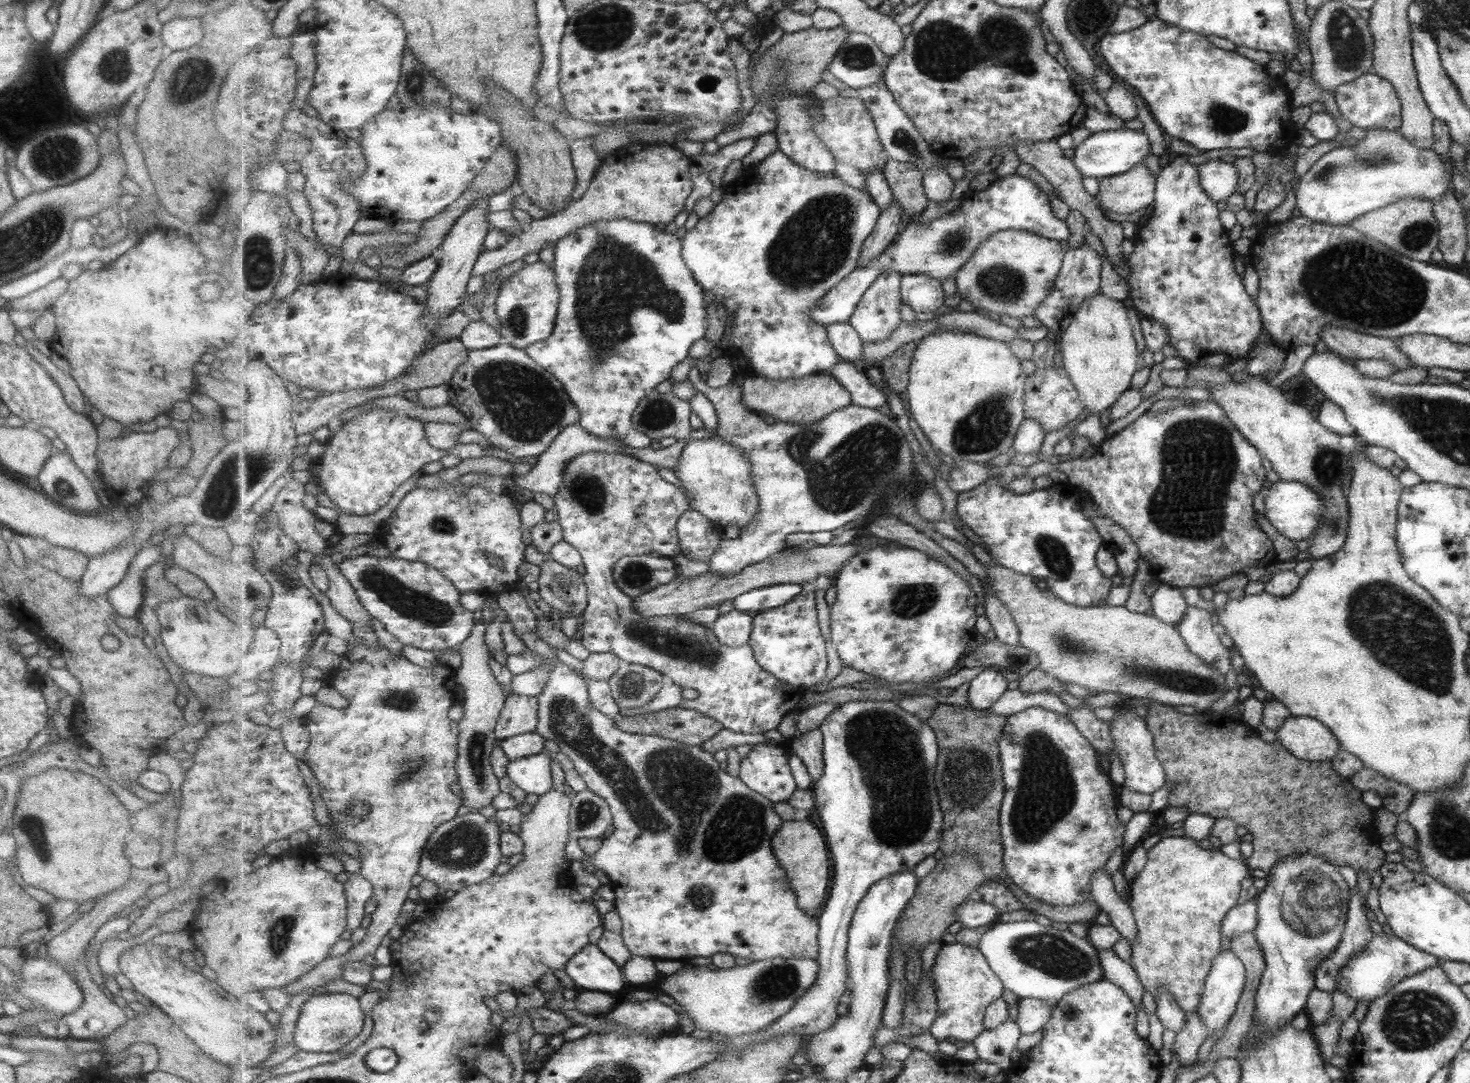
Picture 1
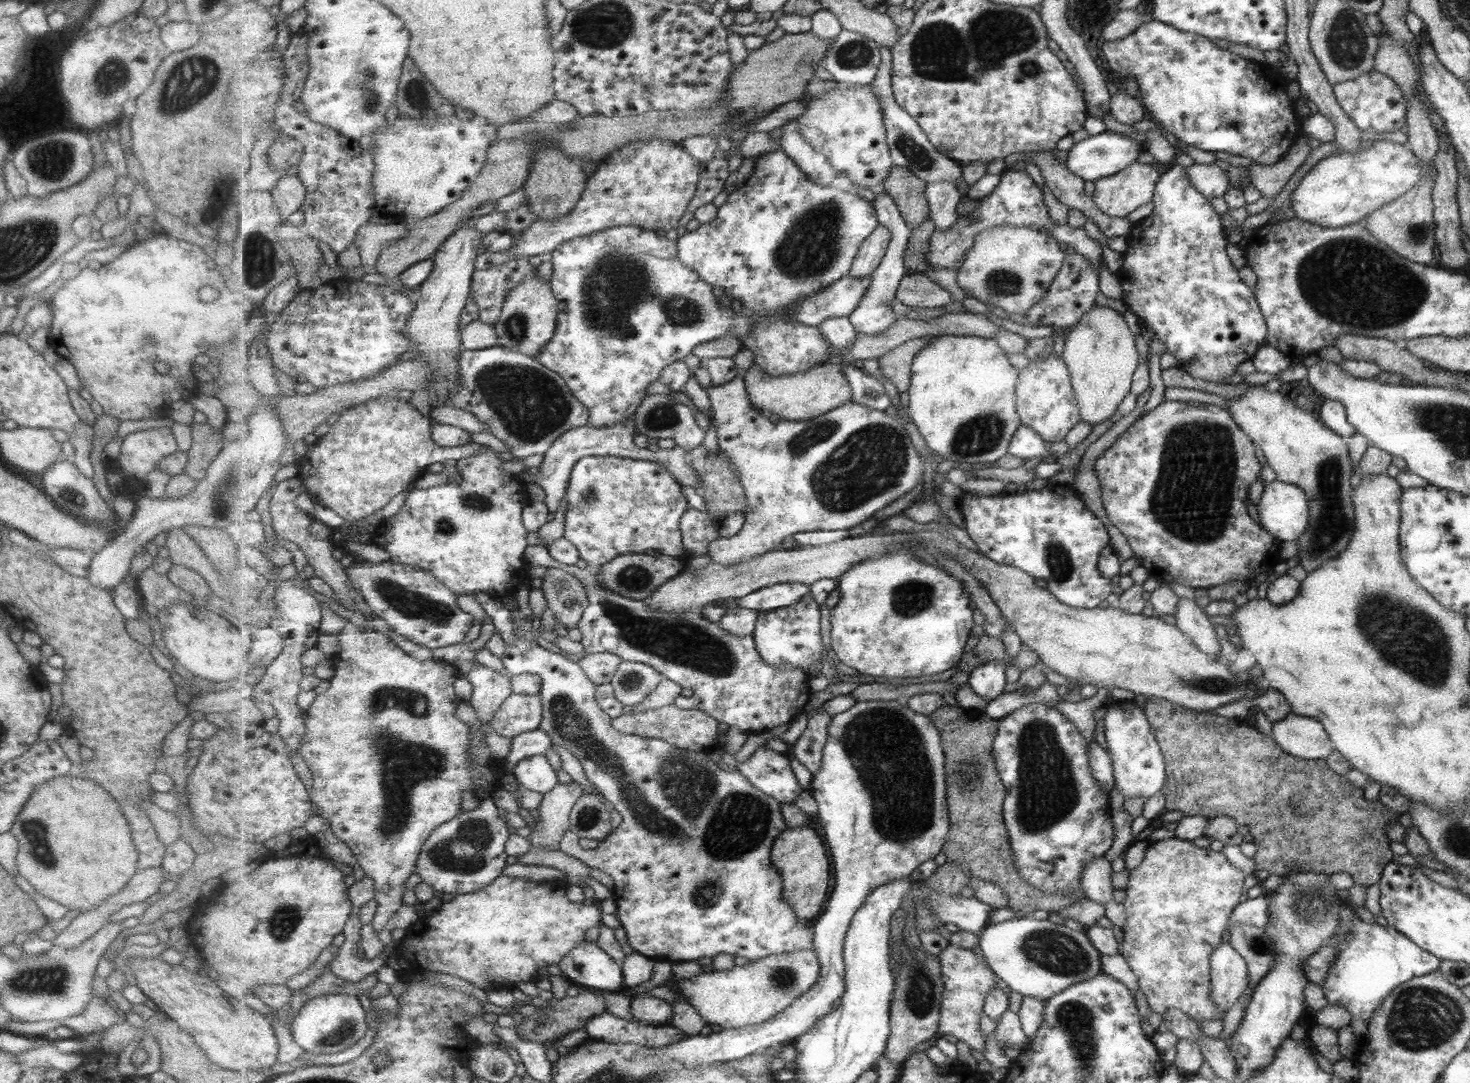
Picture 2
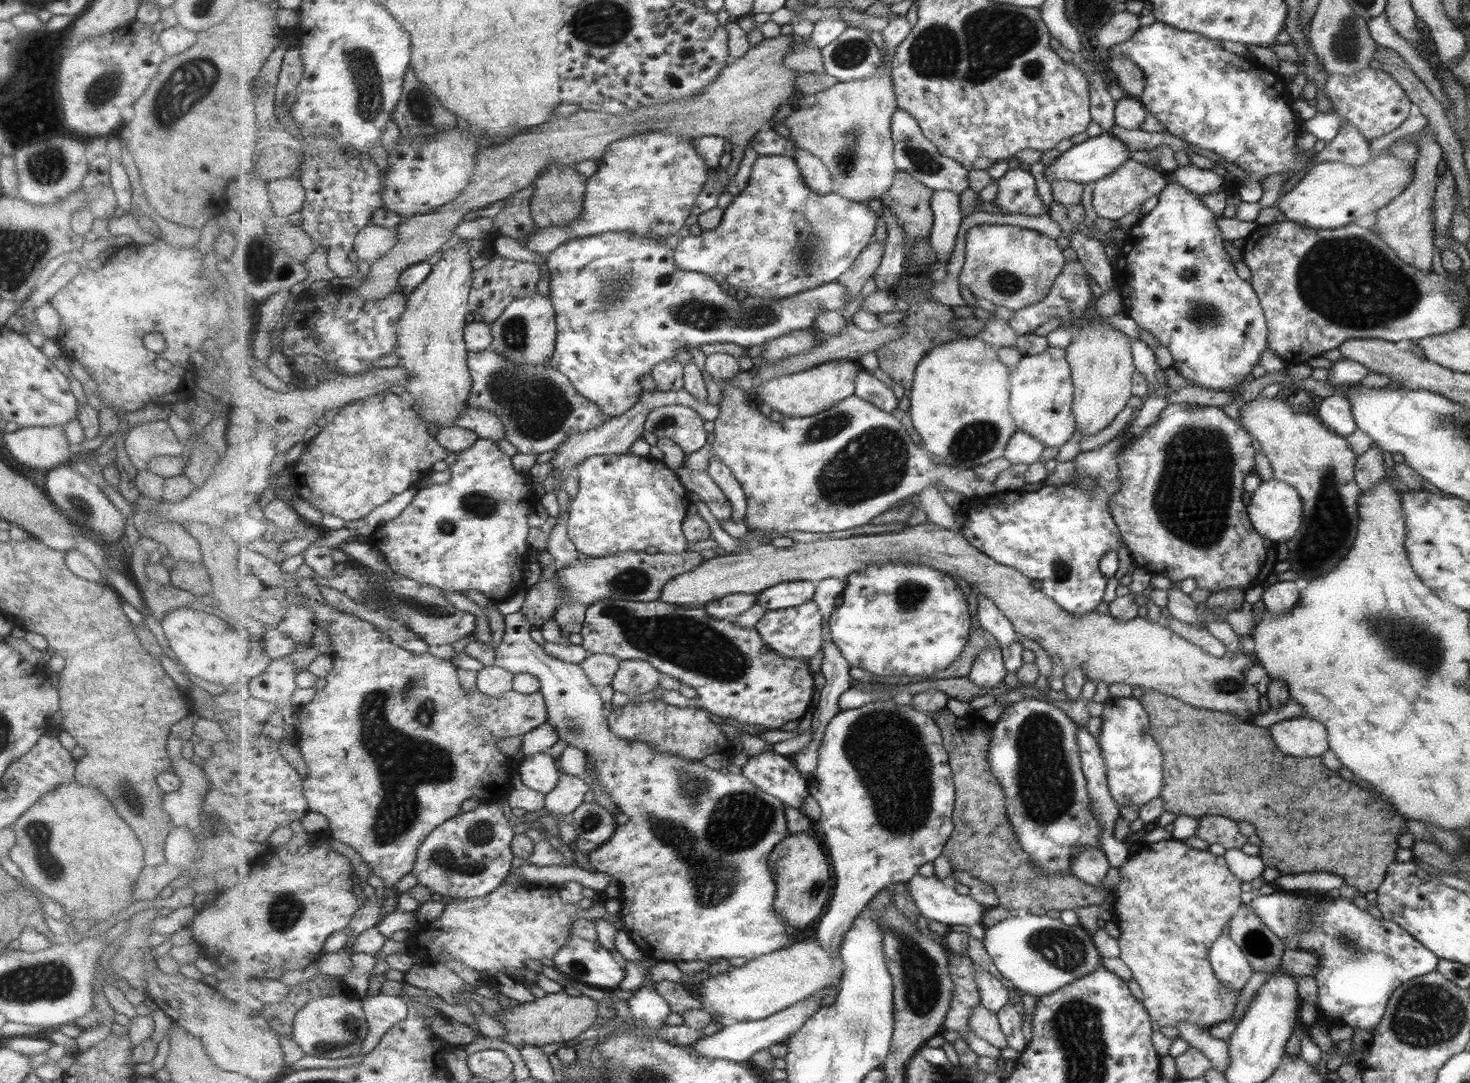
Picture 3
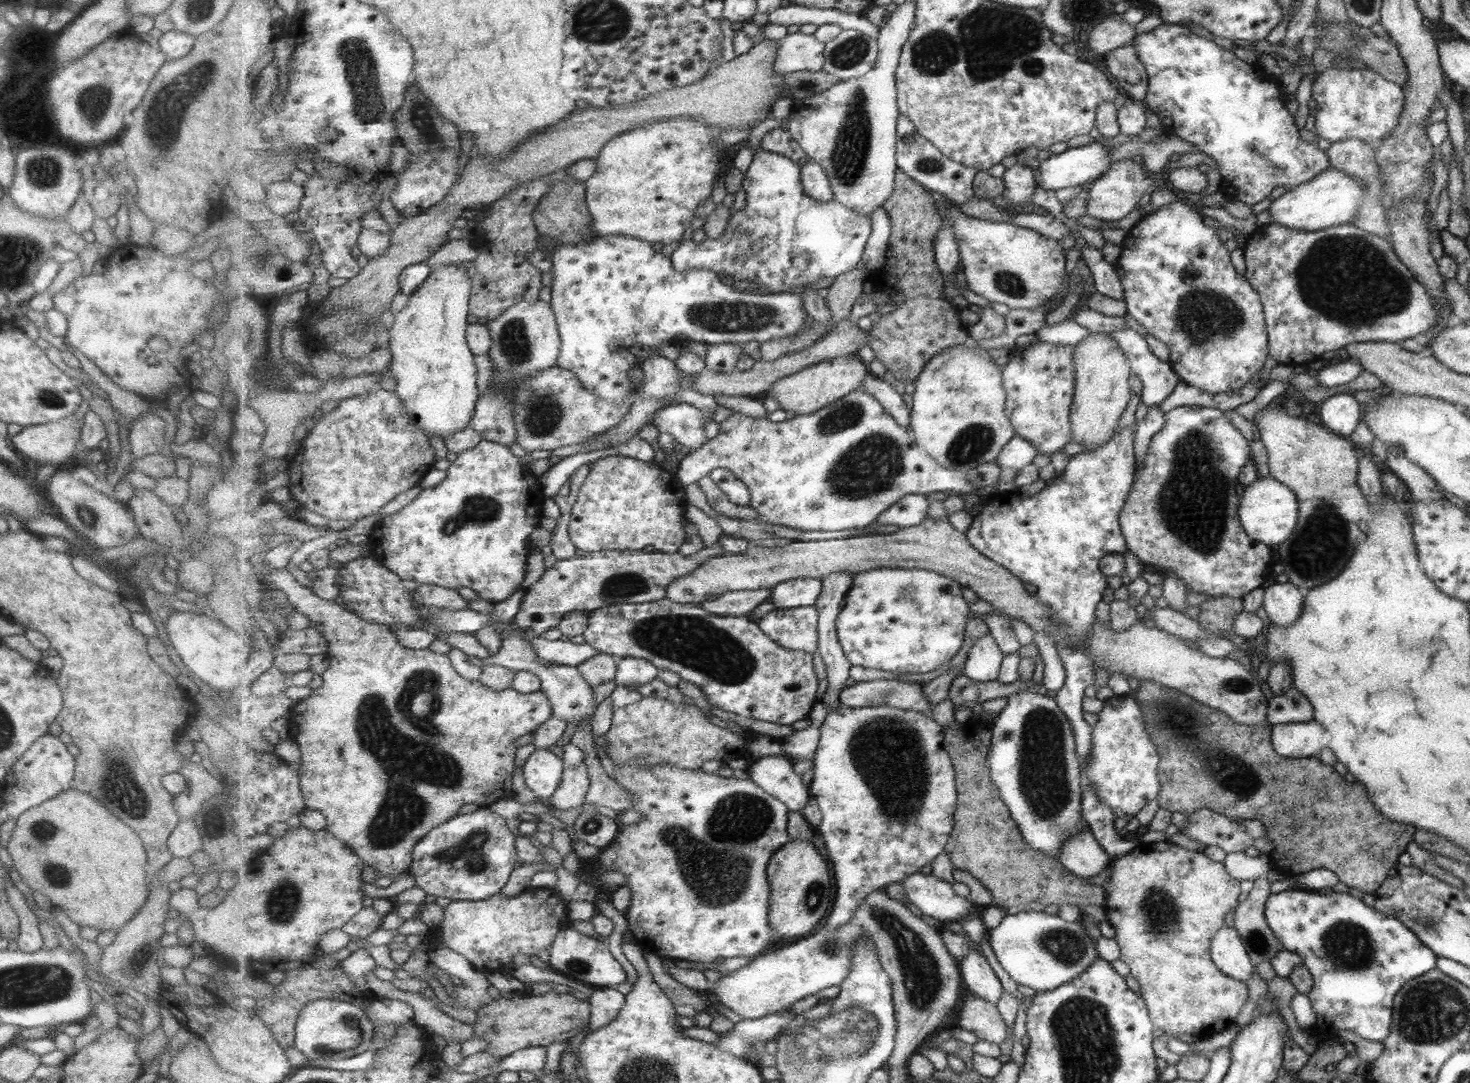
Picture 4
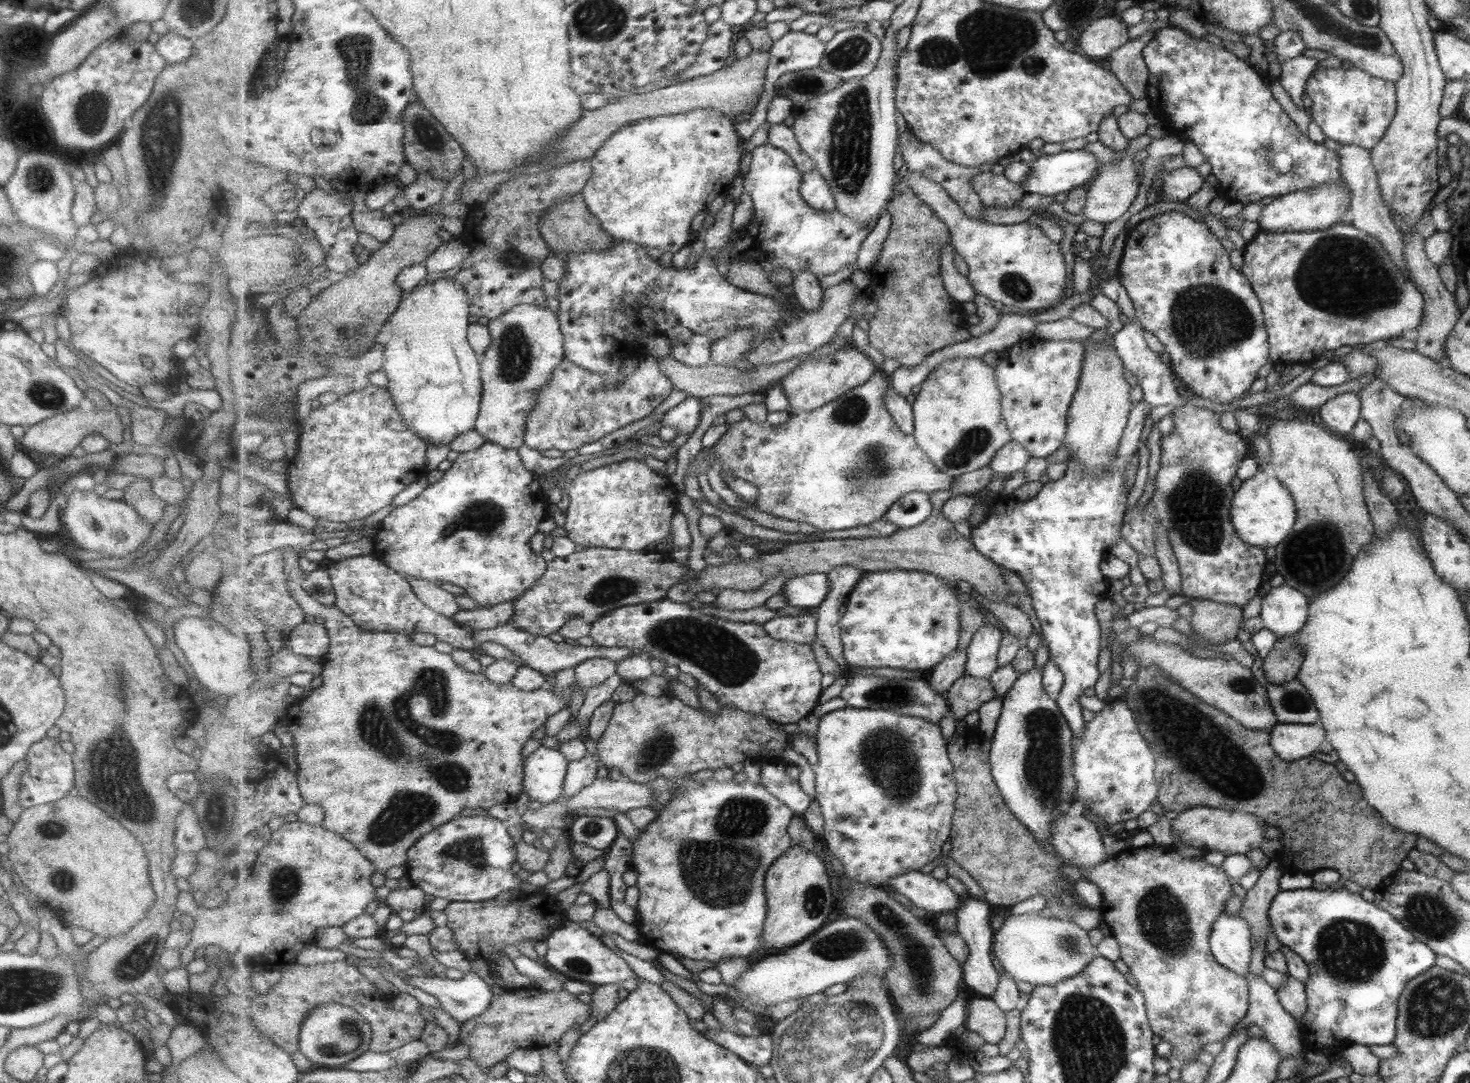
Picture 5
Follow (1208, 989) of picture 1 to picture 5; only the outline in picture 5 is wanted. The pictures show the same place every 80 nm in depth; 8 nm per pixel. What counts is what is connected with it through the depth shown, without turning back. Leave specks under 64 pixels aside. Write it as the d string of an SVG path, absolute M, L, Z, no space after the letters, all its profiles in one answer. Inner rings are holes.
M1221 912L1212 927L1208 945L1216 961L1239 976L1249 968L1251 945L1246 922L1238 915Z

